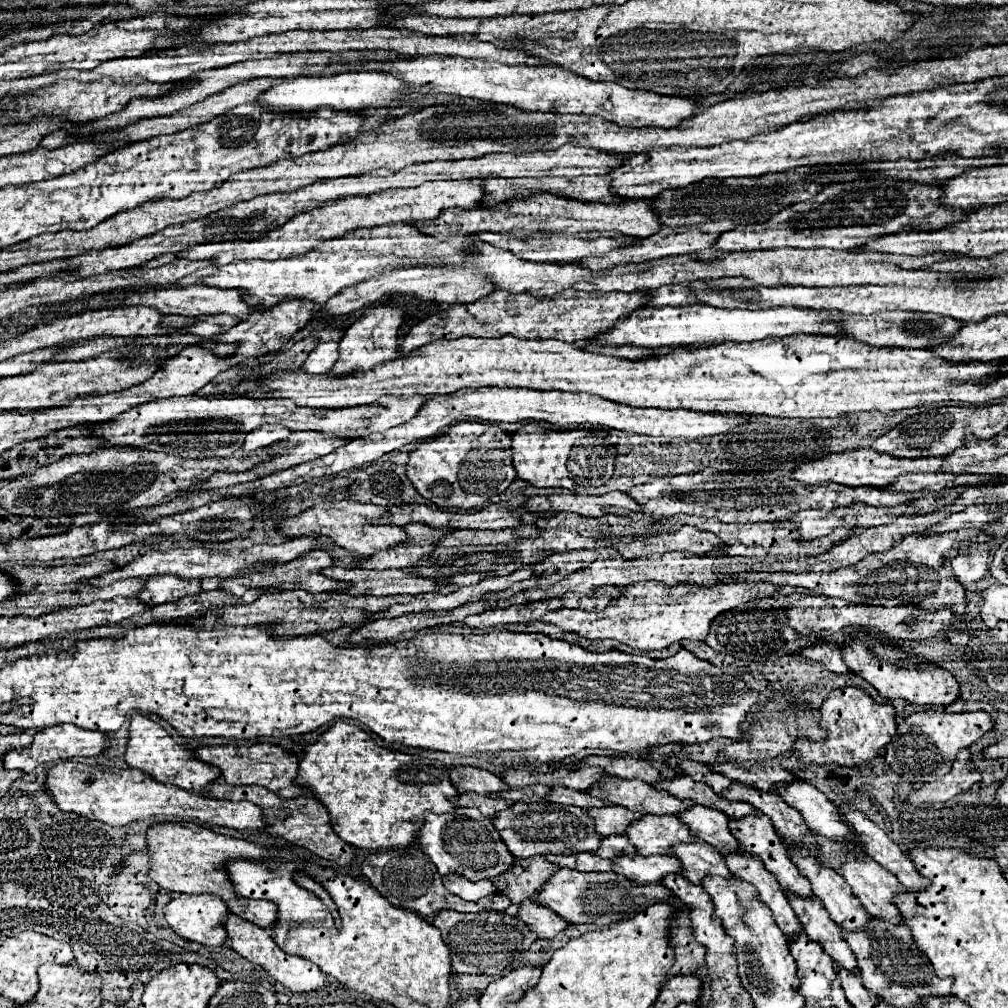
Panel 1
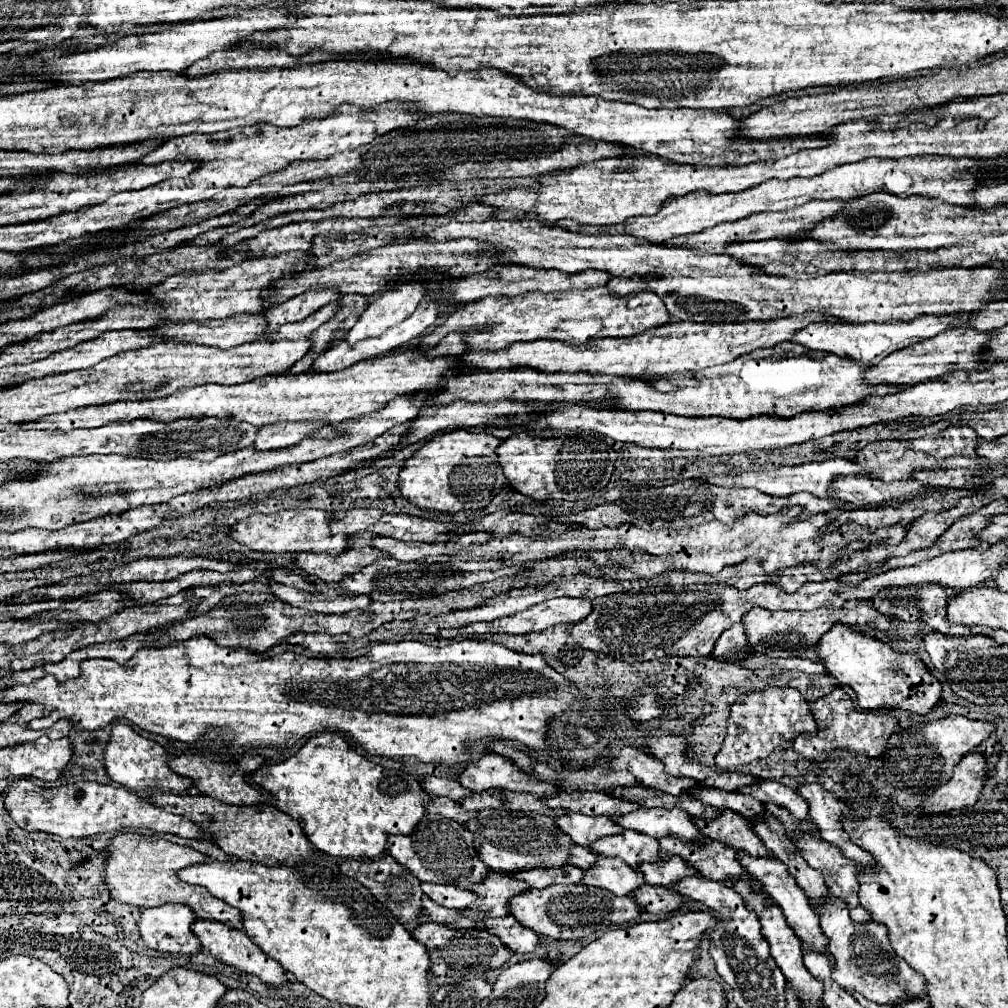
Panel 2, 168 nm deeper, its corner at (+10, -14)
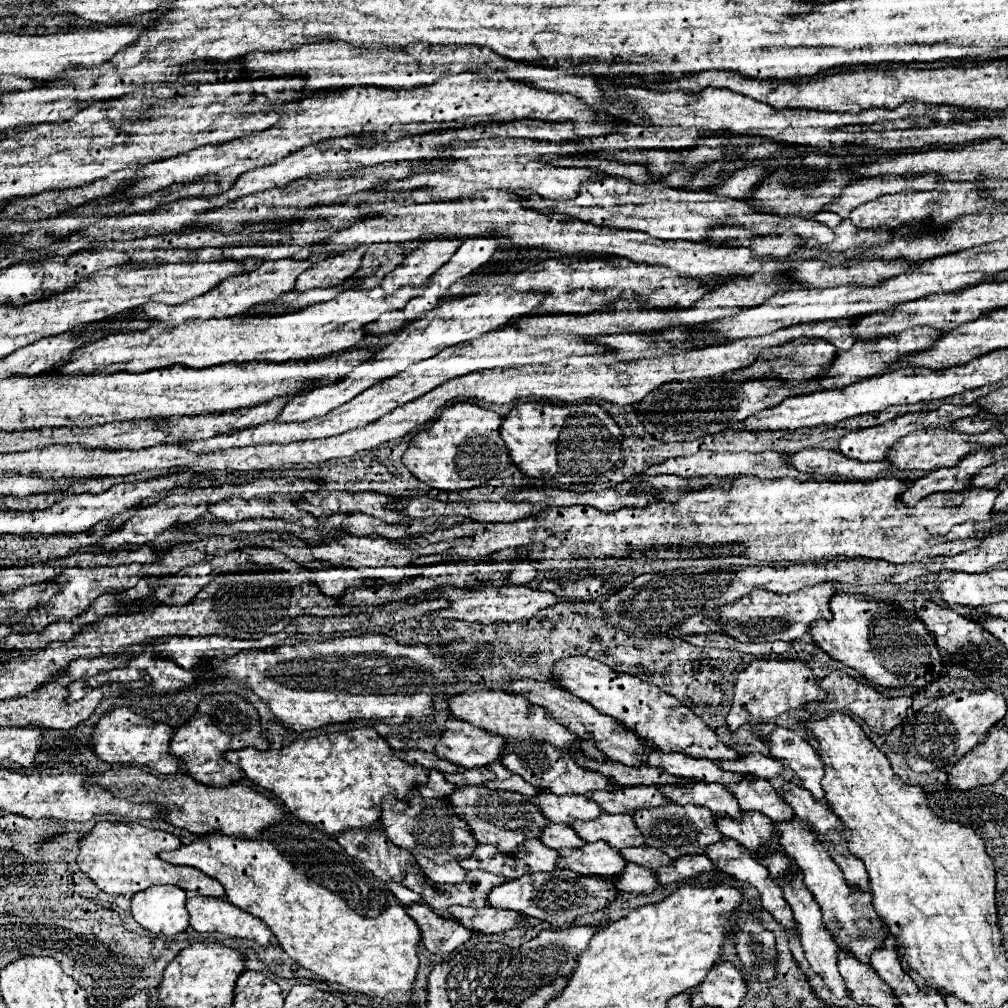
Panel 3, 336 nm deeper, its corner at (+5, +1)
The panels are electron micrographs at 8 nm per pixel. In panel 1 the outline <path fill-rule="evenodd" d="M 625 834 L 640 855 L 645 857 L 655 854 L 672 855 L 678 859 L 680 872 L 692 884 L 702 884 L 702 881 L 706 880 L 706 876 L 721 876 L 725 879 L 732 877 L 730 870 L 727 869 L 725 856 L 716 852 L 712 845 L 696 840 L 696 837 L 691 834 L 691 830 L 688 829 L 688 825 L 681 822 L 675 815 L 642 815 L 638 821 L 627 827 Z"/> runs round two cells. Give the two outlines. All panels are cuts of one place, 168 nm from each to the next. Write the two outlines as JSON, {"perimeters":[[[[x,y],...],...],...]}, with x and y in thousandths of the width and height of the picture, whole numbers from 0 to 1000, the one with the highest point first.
{"perimeters":[[[[637,809],[622,820],[620,827],[632,846],[640,850],[650,847],[666,848],[669,837],[690,833],[683,818],[670,809]]],[[[698,834],[673,835],[669,837],[666,848],[674,853],[675,865],[687,877],[696,877],[700,869],[726,870],[719,849]]]]}

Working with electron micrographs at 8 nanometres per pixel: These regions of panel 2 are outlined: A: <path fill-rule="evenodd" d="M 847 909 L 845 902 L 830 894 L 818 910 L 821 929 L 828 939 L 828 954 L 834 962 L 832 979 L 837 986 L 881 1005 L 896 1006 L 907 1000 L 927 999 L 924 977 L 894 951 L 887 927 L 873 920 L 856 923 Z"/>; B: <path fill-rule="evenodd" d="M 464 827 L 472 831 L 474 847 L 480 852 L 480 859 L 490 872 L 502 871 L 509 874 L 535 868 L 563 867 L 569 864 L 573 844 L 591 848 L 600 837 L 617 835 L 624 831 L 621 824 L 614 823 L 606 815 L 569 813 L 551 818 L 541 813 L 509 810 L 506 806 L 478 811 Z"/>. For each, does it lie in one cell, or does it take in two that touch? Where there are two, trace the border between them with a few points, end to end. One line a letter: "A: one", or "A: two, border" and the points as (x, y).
A: one
B: two, border (554, 818), (554, 821), (574, 843)

